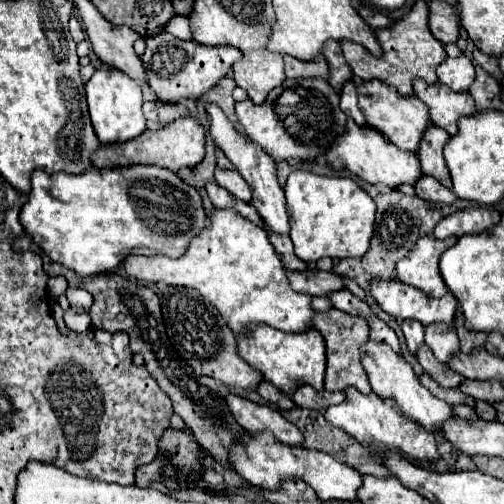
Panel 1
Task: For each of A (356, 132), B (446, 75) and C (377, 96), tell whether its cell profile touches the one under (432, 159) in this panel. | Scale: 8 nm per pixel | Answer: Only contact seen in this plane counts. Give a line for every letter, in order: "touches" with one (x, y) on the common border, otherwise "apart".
A: touches (420, 164)
B: apart
C: touches (422, 138)

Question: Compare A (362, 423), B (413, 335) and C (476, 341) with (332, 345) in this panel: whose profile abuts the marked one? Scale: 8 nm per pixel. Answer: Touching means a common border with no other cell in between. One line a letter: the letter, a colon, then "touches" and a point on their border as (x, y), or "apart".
A: touches (358, 390)
B: apart
C: apart

